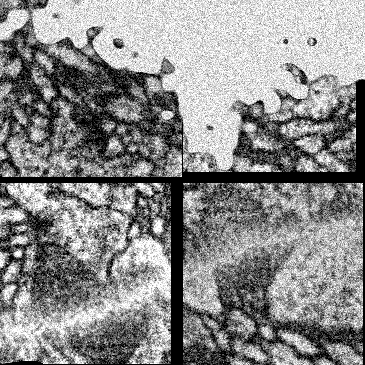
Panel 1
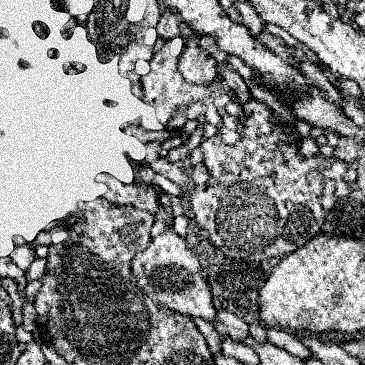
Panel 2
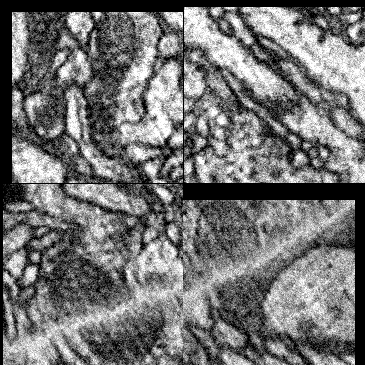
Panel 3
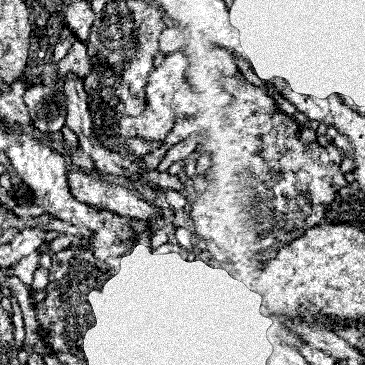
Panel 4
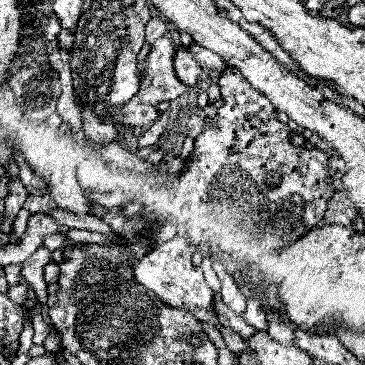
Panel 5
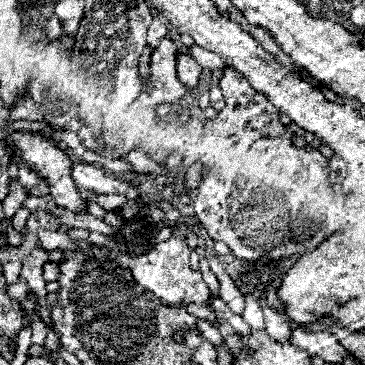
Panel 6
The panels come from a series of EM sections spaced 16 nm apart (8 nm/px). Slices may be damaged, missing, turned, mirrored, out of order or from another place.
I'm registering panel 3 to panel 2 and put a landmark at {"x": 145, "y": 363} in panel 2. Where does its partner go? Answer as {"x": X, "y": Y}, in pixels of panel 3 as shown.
{"x": 158, "y": 359}

